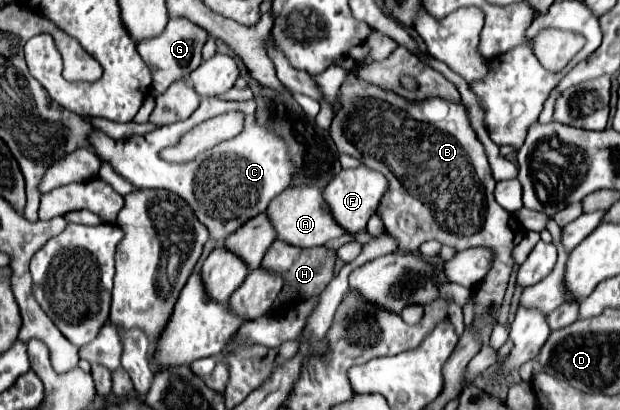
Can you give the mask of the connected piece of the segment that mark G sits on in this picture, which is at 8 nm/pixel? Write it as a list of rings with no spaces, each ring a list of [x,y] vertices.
[[[170,19],[166,31],[160,37],[142,41],[138,45],[140,57],[152,69],[152,93],[154,95],[164,93],[172,83],[184,79],[202,63],[200,51],[202,51],[202,45],[206,43],[206,39],[208,39],[208,35],[198,25],[190,23],[188,19]]]

